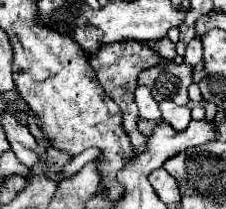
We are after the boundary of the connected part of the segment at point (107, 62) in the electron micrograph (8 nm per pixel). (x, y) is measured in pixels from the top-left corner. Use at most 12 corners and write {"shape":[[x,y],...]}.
{"shape":[[139,41],[103,45],[89,63],[103,91],[123,111],[131,145],[135,129],[137,75],[163,63]]}

